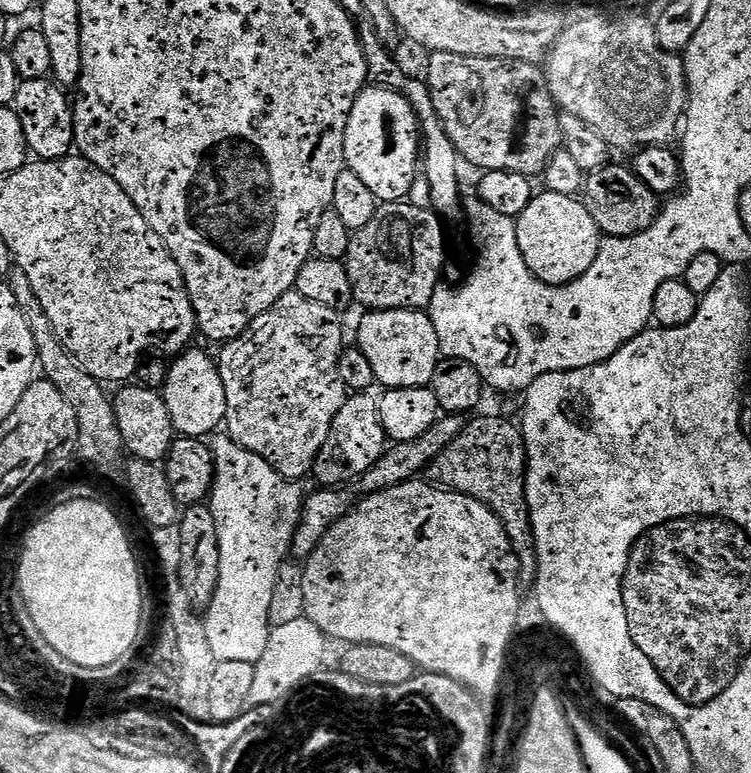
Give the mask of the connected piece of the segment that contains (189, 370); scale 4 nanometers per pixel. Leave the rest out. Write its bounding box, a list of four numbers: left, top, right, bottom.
[162,350,228,438]

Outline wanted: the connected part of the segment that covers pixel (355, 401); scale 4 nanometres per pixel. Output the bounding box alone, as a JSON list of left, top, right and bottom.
[315,391,386,490]

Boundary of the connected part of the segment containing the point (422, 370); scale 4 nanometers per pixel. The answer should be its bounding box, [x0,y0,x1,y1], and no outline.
[358,310,442,388]

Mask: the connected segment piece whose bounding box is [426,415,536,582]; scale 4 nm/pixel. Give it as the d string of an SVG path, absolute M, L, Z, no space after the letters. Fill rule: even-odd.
M477 415L475 418L472 418L472 419L477 418L477 420L472 420L472 421L469 422L469 424L468 424L468 421L467 421L467 423L465 423L463 425L463 427L461 427L459 434L457 434L457 436L450 443L448 443L448 445L445 446L443 448L443 450L441 450L441 452L438 454L438 456L432 460L432 463L428 465L428 467L426 469L426 476L427 476L427 479L429 481L431 481L431 483L433 483L437 486L443 486L443 487L445 487L445 488L447 488L451 491L457 492L458 494L466 494L470 498L474 498L478 502L482 502L484 505L486 505L487 508L489 508L489 510L491 510L491 512L494 513L494 515L496 517L498 517L499 520L502 522L502 526L504 527L504 529L506 530L506 534L510 538L510 542L512 543L512 549L514 550L514 554L520 560L520 574L521 574L521 577L523 577L523 579L525 581L532 582L532 581L535 581L535 578L536 578L536 543L534 542L534 534L532 533L532 523L530 522L530 514L528 513L528 499L526 498L526 486L524 485L524 477L528 475L528 451L526 451L526 449L524 448L524 433L523 433L523 431L521 431L521 429L519 427L517 427L517 425L516 425L516 428L515 428L515 426L512 425L510 421L503 420L503 418L500 417L500 416L480 416L480 417L479 416L480 415Z

